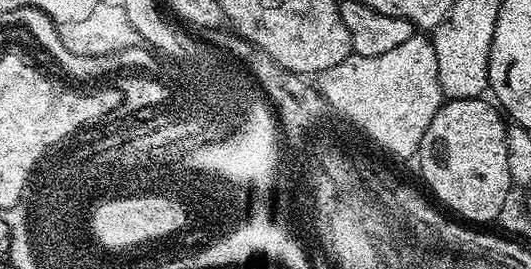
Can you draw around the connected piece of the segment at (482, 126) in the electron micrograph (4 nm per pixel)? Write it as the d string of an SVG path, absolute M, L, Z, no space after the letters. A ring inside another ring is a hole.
M490 99L447 100L433 114L433 122L429 122L419 147L417 165L424 182L431 187L430 195L456 217L479 226L490 225L490 220L497 219L507 204L507 195L513 192L507 153L508 125L502 119L500 109Z

